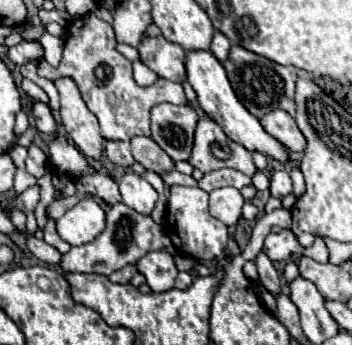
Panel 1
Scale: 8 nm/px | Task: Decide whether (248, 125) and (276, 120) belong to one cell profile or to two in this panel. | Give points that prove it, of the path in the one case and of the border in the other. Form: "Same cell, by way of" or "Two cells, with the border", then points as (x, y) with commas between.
Two cells, with the border (260, 120), (263, 129), (277, 139), (279, 143), (282, 143), (288, 151)

